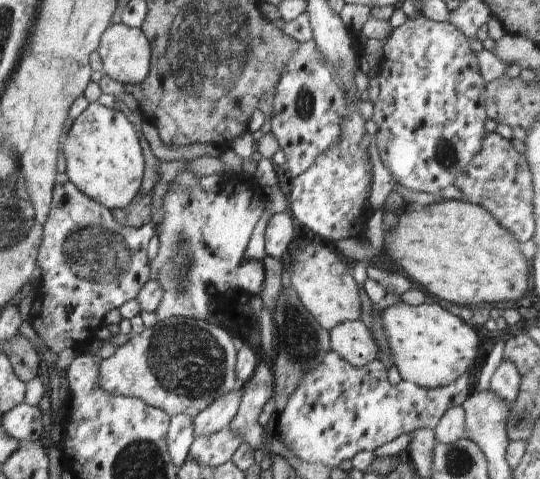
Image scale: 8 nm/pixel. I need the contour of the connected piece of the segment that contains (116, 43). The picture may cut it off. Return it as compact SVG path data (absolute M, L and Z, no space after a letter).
M123 23L111 24L100 39L98 54L100 55L103 73L113 81L122 84L140 84L149 73L151 65L151 44L141 28L130 28Z

